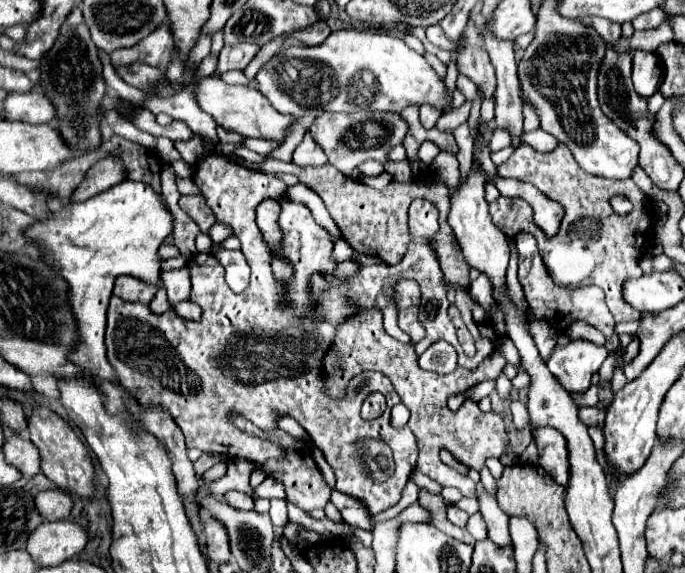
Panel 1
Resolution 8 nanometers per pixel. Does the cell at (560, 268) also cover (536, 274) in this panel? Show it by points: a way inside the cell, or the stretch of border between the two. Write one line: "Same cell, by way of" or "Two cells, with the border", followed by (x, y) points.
Two cells, with the border (514, 236), (517, 232), (528, 232), (536, 238), (544, 265), (552, 281), (555, 281), (560, 287), (580, 288), (595, 285), (604, 290), (605, 300)

